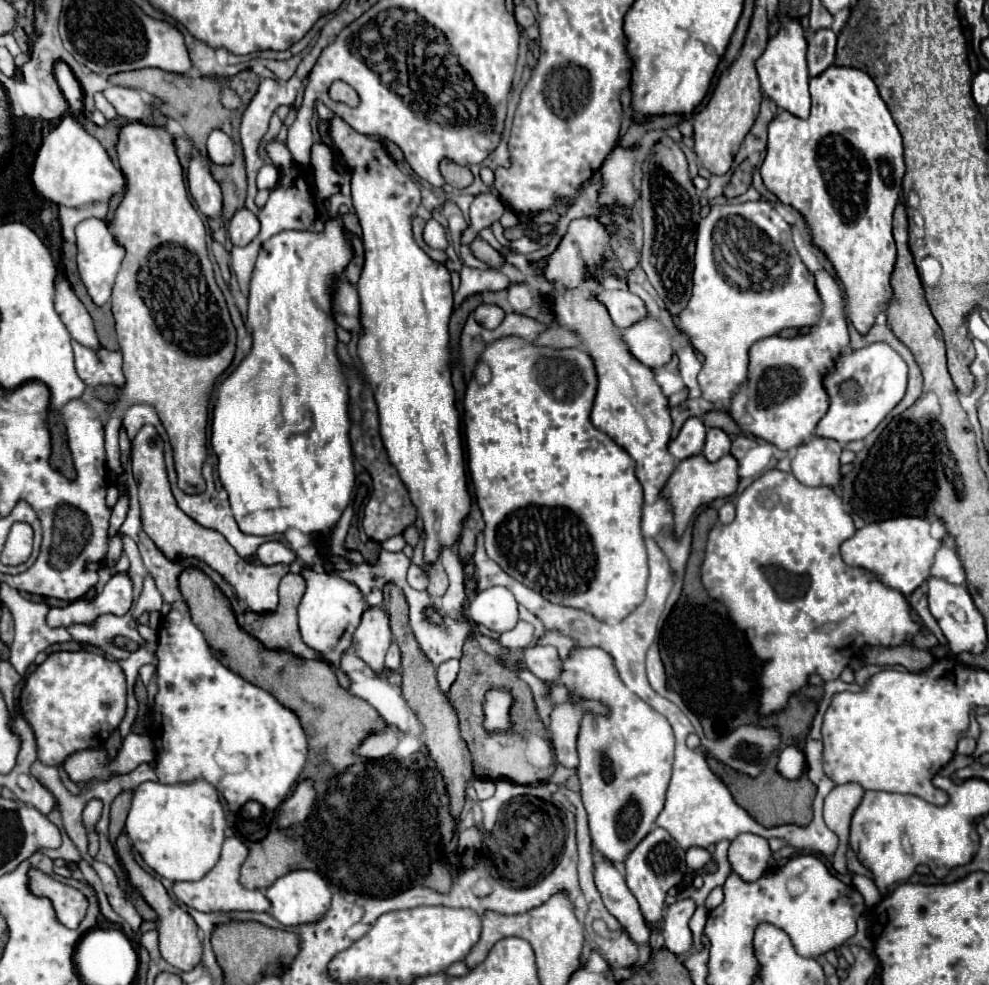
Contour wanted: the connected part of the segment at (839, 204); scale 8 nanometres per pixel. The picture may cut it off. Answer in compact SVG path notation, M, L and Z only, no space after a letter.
M829 67L809 81L813 107L807 119L783 111L769 123L769 145L761 165L763 183L785 205L795 207L807 219L815 245L827 253L845 289L845 313L859 333L867 333L877 313L885 311L893 293L889 277L895 265L895 241L891 235L893 209L899 201L905 175L901 133L883 103L873 79L853 67Z

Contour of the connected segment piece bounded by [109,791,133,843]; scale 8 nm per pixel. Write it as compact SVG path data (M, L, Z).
M123 791L115 797L115 801L111 805L111 825L109 825L111 843L117 841L121 829L123 829L123 821L127 819L127 809L131 805L131 799L133 799L133 791Z

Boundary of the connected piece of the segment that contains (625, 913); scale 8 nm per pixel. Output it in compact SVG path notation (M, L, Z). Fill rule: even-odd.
M595 853L593 863L593 879L595 887L601 893L601 899L607 907L607 911L619 919L619 923L627 929L631 939L635 943L647 943L649 941L649 927L645 925L645 919L639 911L639 903L627 889L627 883L619 869Z

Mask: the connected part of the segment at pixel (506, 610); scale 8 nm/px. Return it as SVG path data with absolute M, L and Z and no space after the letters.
M503 587L479 591L469 607L469 613L477 625L483 625L495 633L505 633L513 629L519 619L517 601L513 593Z

